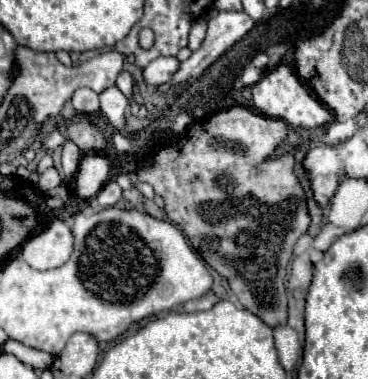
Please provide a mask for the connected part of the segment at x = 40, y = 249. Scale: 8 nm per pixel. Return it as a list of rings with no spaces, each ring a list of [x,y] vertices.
[[[51,219],[49,227],[29,237],[21,247],[21,259],[33,269],[45,271],[61,267],[73,249],[73,235],[63,219]]]

